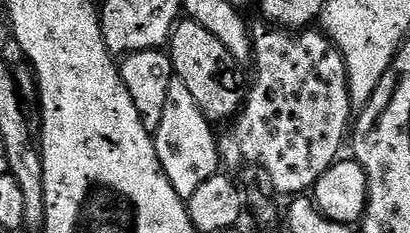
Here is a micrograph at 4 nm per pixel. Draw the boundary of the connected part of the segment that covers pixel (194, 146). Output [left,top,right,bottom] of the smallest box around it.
[152,114,220,201]

